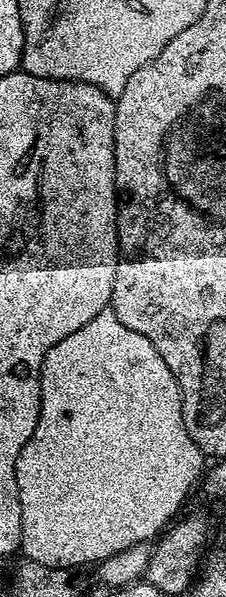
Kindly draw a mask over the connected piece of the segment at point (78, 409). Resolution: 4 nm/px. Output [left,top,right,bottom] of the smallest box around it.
[16,310,206,569]

